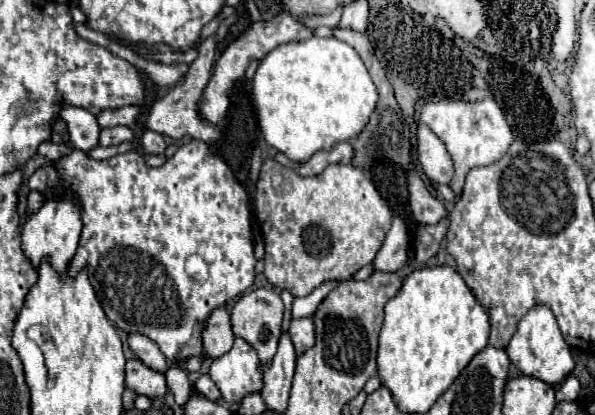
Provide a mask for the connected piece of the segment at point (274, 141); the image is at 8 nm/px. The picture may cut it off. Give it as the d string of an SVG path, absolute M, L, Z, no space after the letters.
M312 36L308 40L286 42L276 46L260 60L252 86L254 86L258 124L264 140L272 148L284 152L290 160L296 162L306 162L318 150L330 150L336 142L352 140L354 136L358 136L366 126L368 116L374 110L378 100L370 74L364 68L356 50L336 38Z

